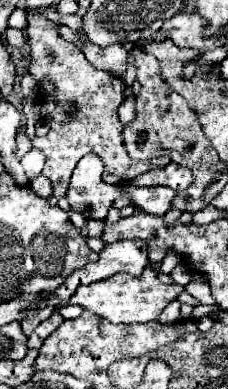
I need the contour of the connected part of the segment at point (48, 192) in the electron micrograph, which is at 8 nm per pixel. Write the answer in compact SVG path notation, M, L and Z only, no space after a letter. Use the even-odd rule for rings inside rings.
M45 176L33 178L33 180L29 182L29 186L31 186L33 192L35 192L37 196L41 196L41 198L51 198L51 196L53 196L53 186L51 186L51 182L49 182Z

